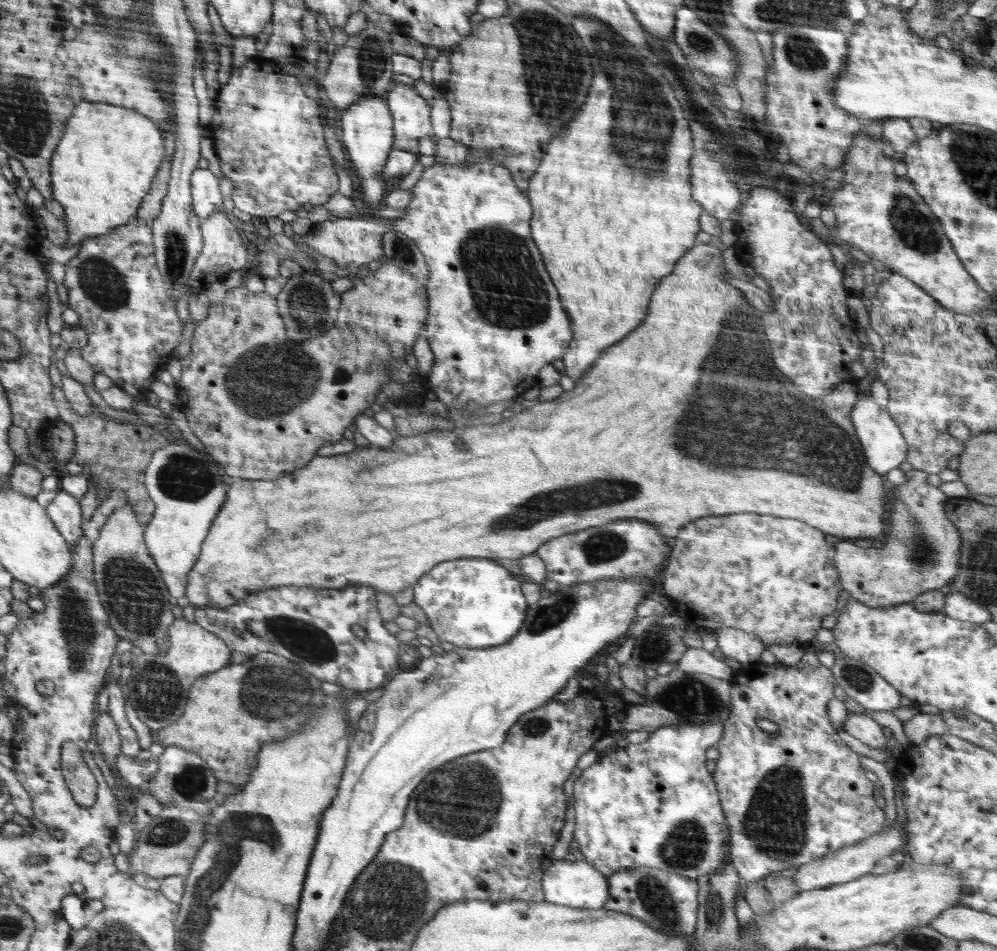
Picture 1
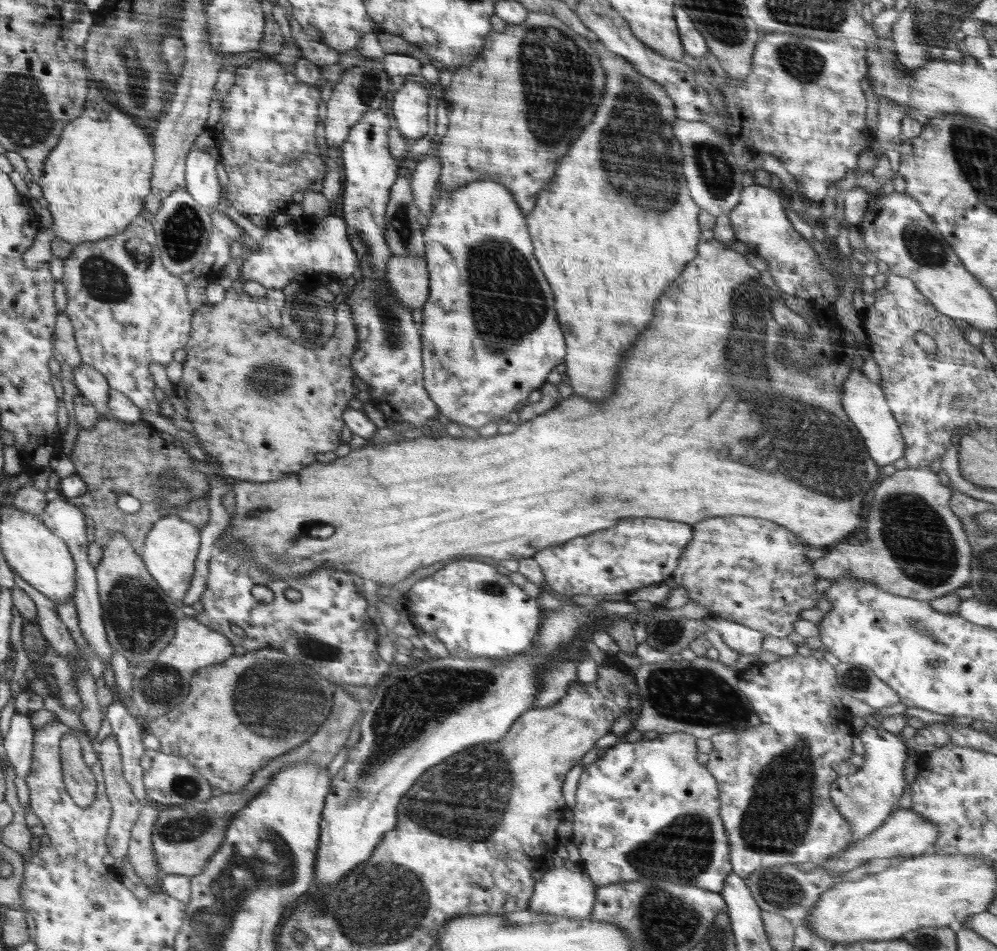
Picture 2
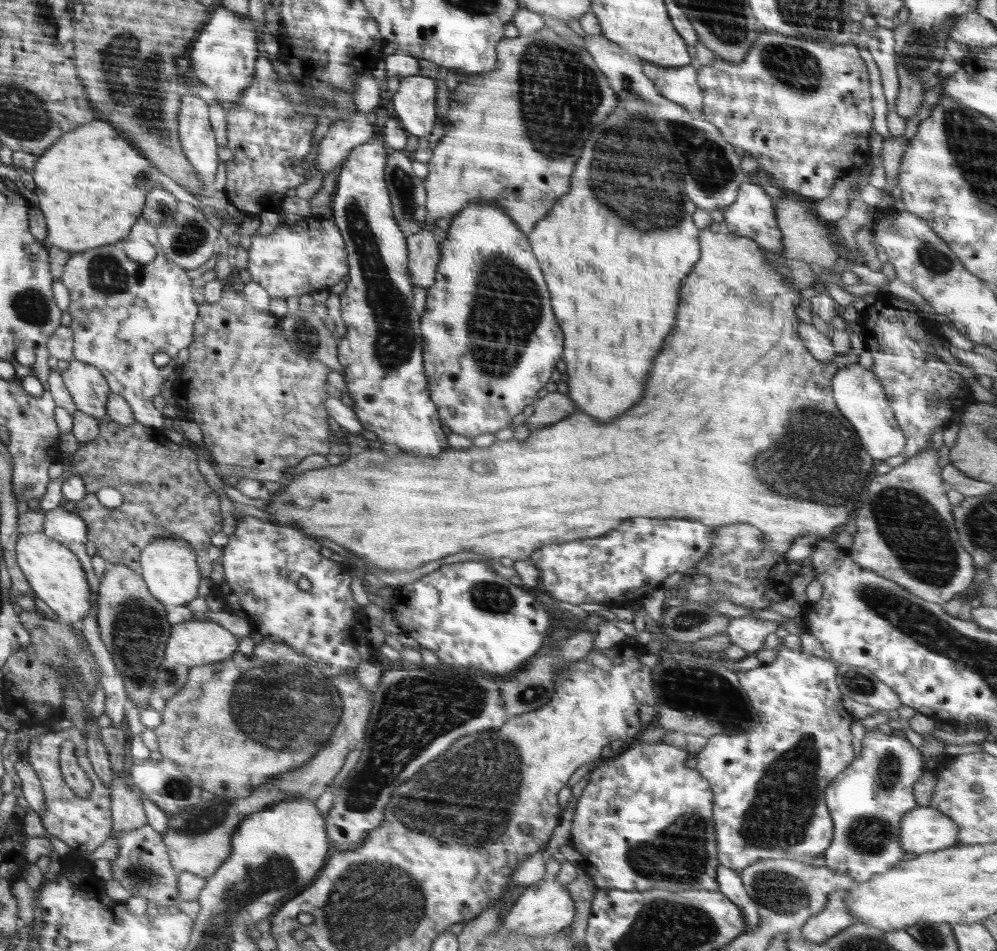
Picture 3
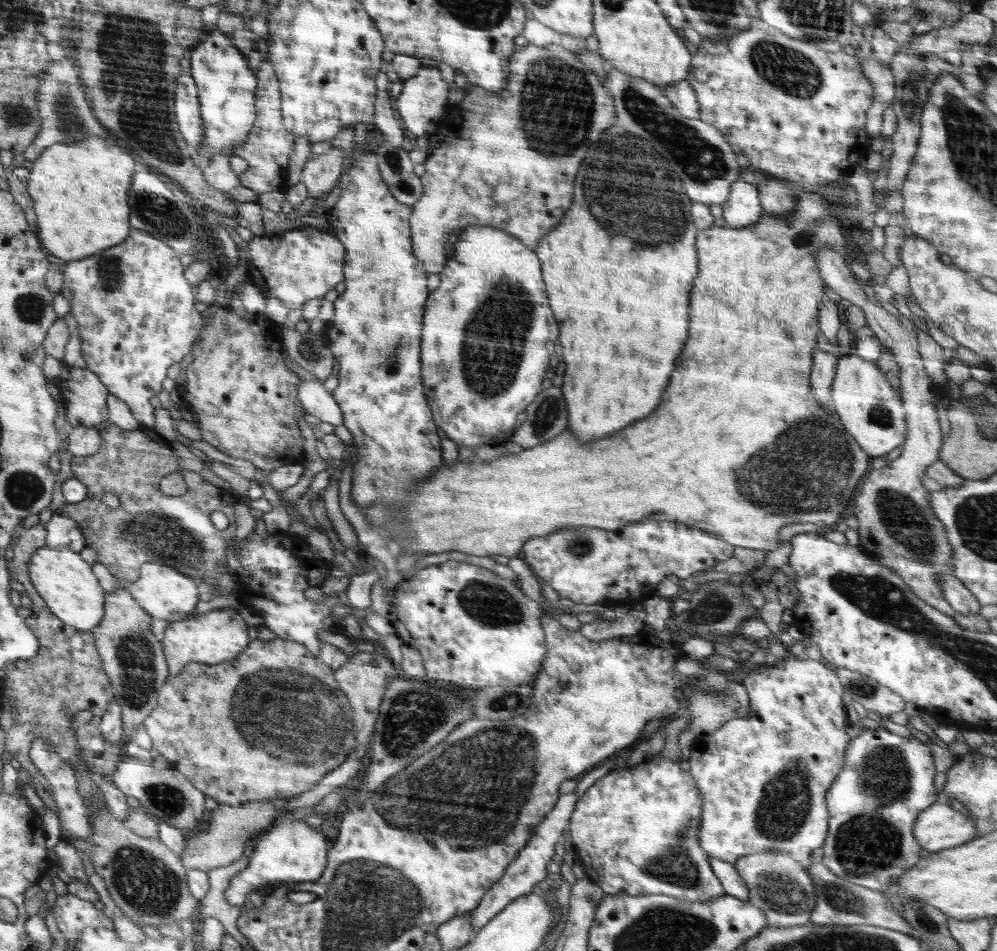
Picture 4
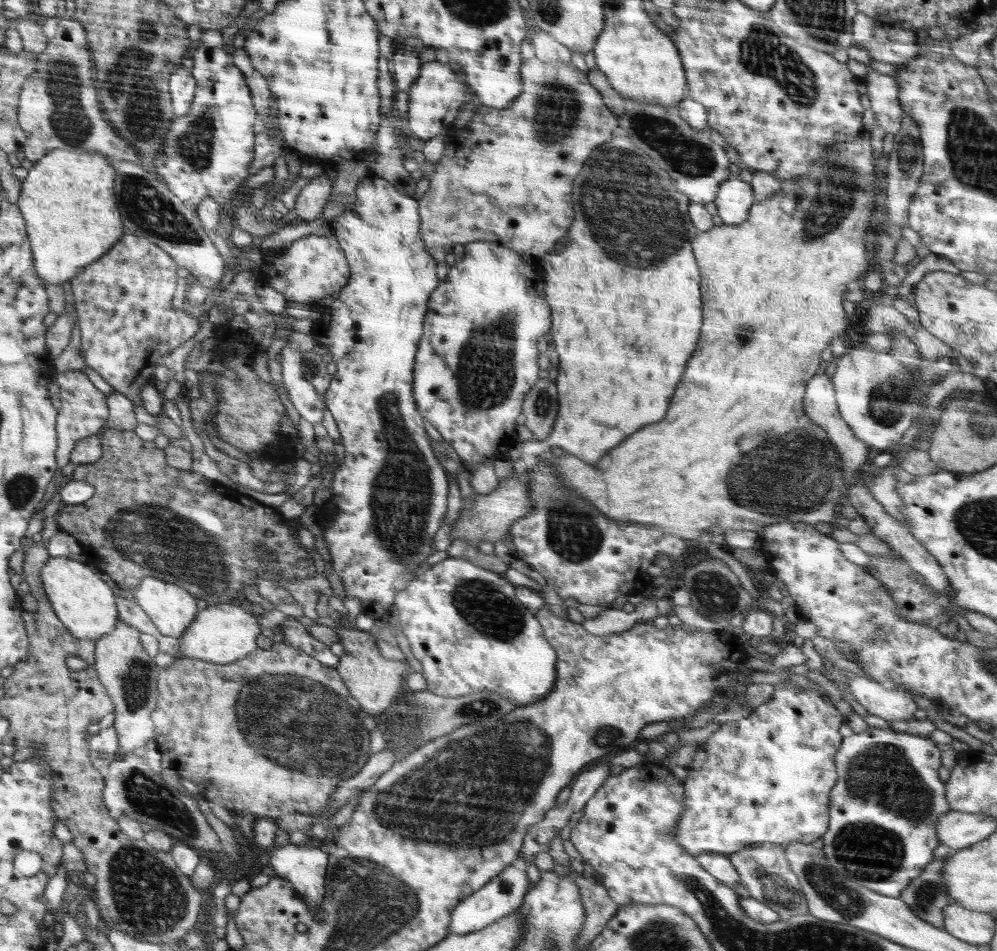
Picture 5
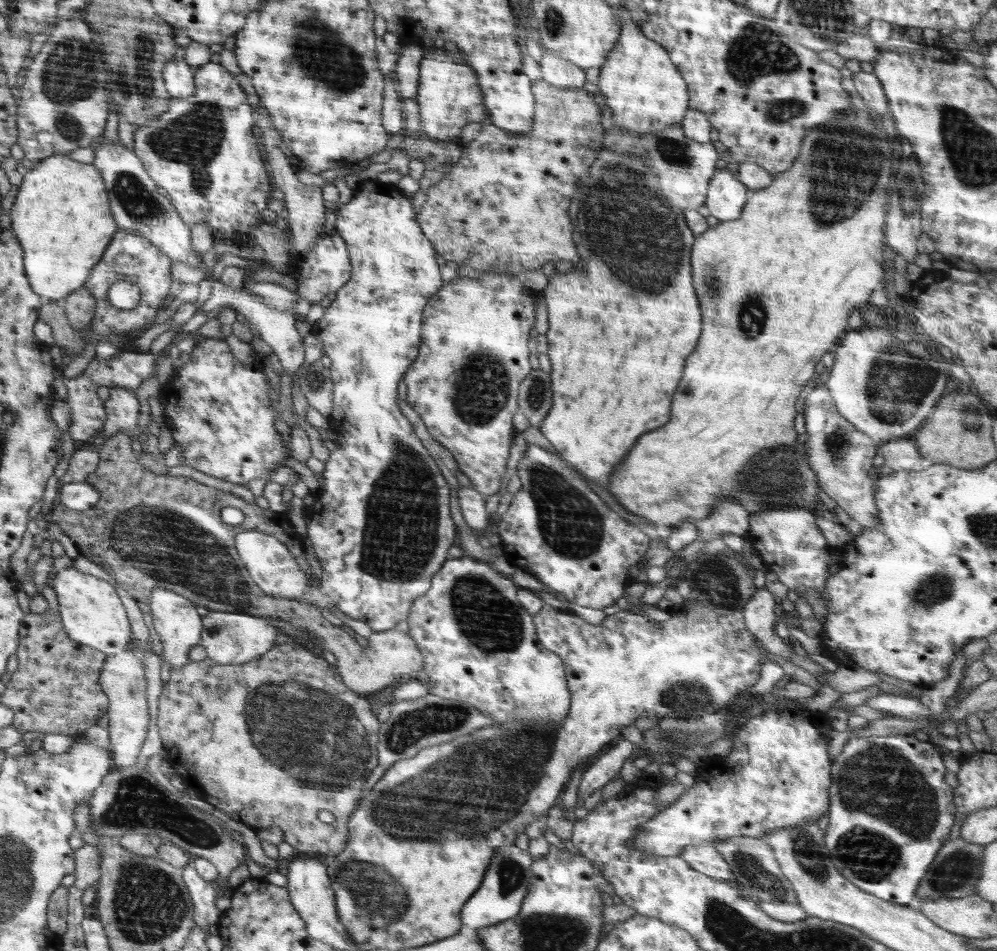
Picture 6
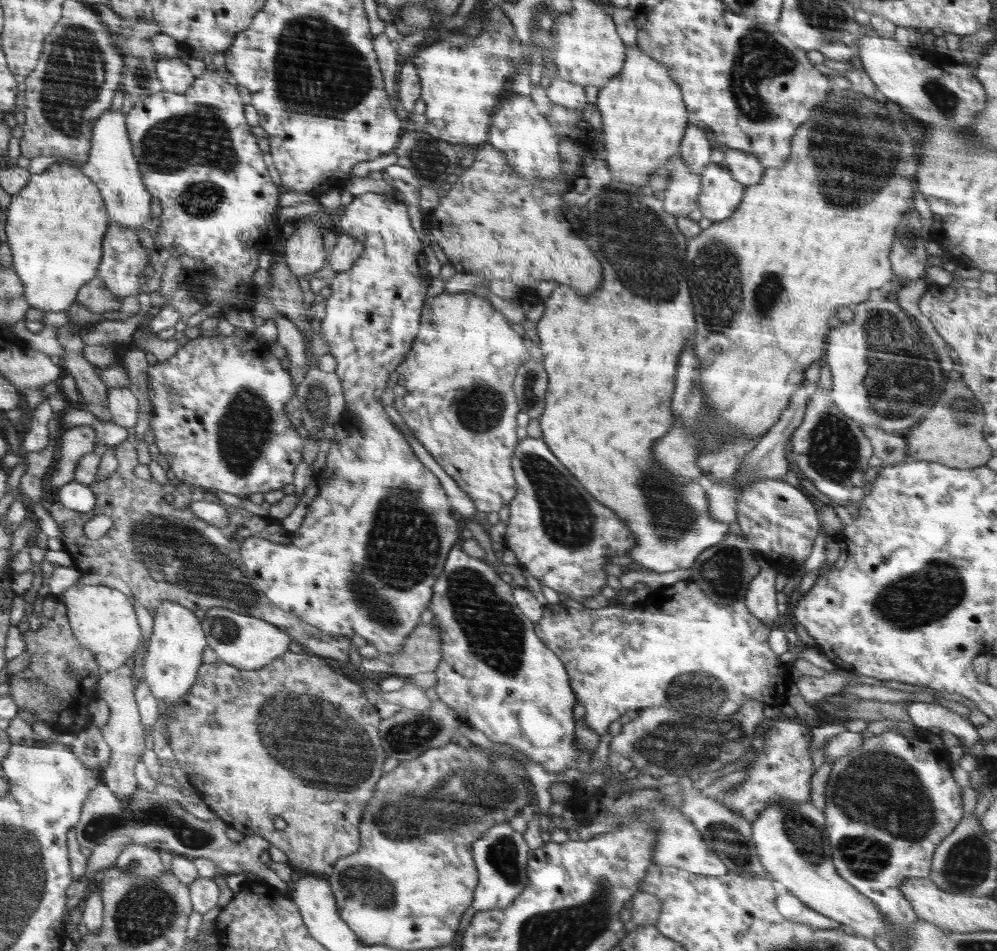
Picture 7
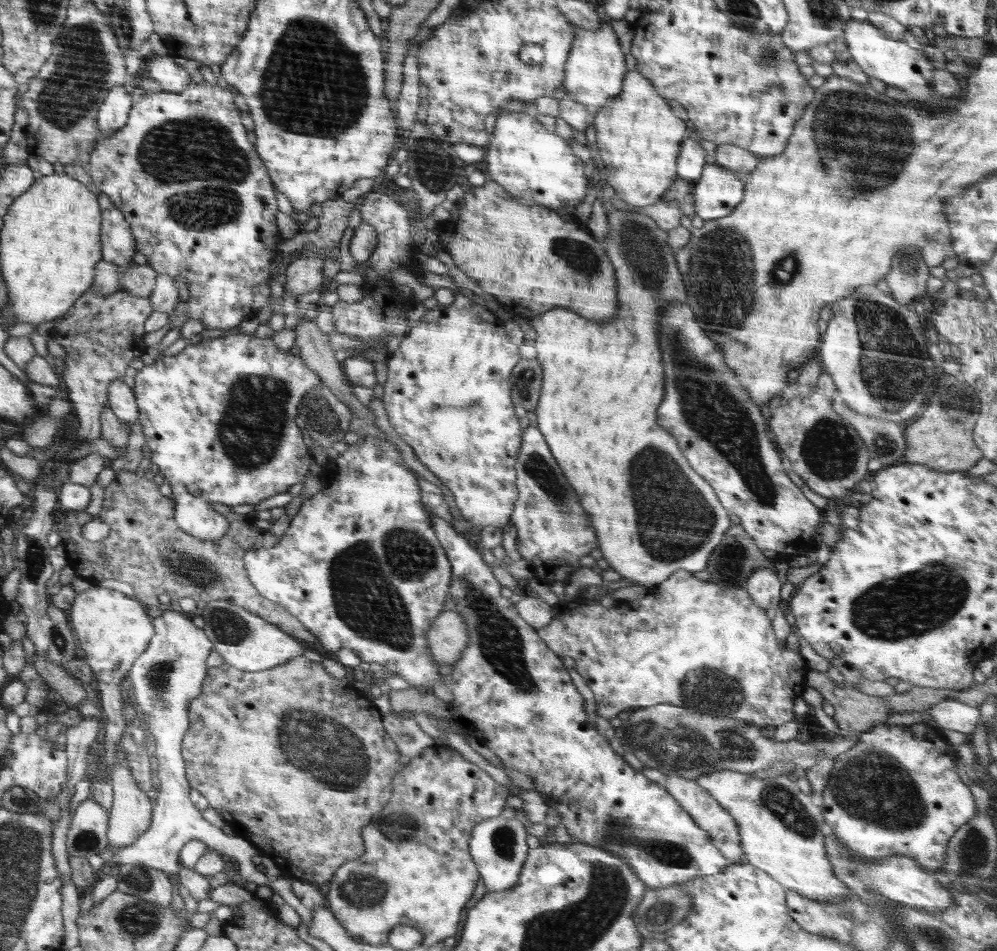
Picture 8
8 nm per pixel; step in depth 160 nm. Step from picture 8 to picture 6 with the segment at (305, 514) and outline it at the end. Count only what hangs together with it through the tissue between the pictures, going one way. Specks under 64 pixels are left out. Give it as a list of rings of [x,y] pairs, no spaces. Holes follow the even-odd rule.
[[[378,179],[361,182],[360,186],[354,191],[350,202],[342,205],[337,210],[335,227],[336,234],[341,235],[347,244],[347,251],[352,265],[351,275],[348,282],[342,285],[341,289],[338,289],[334,301],[325,308],[323,317],[312,328],[312,334],[322,341],[324,354],[332,361],[329,373],[330,378],[333,380],[333,405],[328,420],[331,433],[336,442],[340,444],[338,451],[334,452],[333,456],[326,462],[323,470],[323,493],[316,498],[316,508],[309,513],[311,519],[306,524],[308,529],[307,538],[312,541],[314,552],[316,552],[320,567],[322,567],[322,574],[317,578],[310,579],[310,574],[307,574],[303,565],[298,564],[293,559],[290,551],[281,547],[280,540],[259,531],[245,531],[238,534],[236,537],[236,549],[241,562],[245,564],[246,570],[253,577],[253,581],[266,594],[274,598],[291,598],[292,600],[311,602],[316,608],[320,608],[323,613],[331,612],[330,608],[335,606],[340,612],[366,622],[374,633],[378,633],[394,629],[396,624],[402,622],[402,620],[407,620],[410,607],[415,602],[415,598],[426,594],[426,591],[430,588],[432,577],[446,562],[448,549],[454,545],[454,540],[456,540],[457,530],[450,513],[450,489],[448,488],[448,483],[446,483],[446,479],[444,479],[430,453],[422,445],[420,439],[416,437],[410,421],[402,415],[397,403],[398,382],[402,380],[406,370],[414,362],[419,351],[424,307],[429,304],[431,298],[436,295],[444,282],[440,277],[439,266],[436,264],[437,252],[434,245],[425,237],[419,222],[414,217],[412,203],[398,189],[397,185],[384,184]]]

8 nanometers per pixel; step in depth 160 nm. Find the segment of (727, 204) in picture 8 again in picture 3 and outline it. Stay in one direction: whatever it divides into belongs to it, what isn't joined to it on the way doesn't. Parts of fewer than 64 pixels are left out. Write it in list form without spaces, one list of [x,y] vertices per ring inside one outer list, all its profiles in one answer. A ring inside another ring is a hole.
[[[746,183],[739,186],[736,200],[722,210],[723,229],[740,236],[747,236],[758,243],[764,250],[772,250],[775,254],[783,251],[782,233],[775,219],[775,203],[759,184]]]

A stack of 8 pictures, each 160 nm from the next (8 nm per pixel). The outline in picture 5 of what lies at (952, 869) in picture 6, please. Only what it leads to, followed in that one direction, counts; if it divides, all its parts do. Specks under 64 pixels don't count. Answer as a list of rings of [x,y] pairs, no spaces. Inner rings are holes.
[[[952,852],[926,865],[920,876],[910,881],[899,896],[910,907],[910,910],[918,915],[918,918],[936,928],[943,928],[941,910],[950,902],[941,874]]]

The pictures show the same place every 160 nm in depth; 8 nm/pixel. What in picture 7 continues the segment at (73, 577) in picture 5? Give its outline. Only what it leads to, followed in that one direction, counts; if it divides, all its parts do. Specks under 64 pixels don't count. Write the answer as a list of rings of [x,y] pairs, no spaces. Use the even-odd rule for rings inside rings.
[[[72,585],[63,593],[69,626],[77,641],[96,655],[102,670],[120,669],[141,643],[142,632],[132,604],[122,592],[102,585]]]

